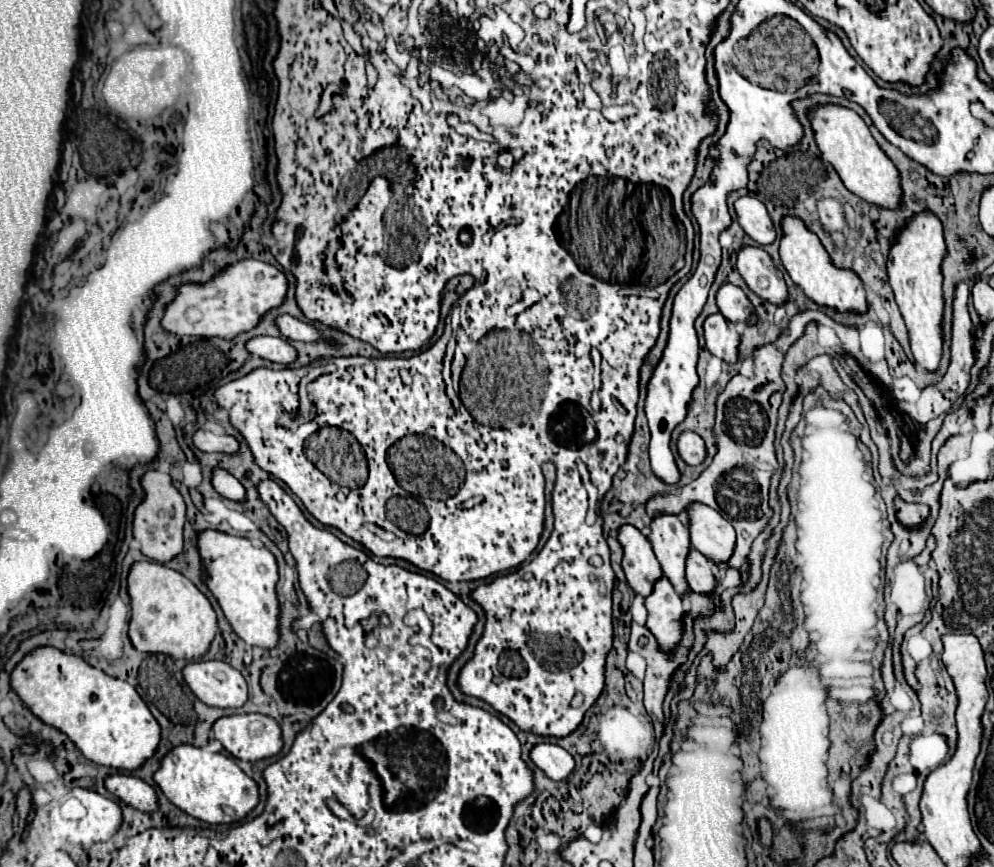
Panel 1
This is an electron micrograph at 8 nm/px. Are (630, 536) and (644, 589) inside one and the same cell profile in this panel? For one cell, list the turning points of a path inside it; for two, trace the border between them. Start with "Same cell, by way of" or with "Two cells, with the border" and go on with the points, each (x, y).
Same cell, by way of (637, 563)

